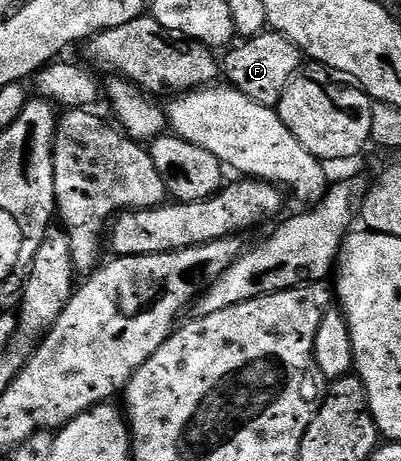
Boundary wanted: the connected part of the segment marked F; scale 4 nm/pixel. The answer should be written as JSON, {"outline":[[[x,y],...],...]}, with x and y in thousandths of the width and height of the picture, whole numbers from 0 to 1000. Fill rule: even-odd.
{"outline":[[[666,65],[651,78],[626,80],[603,91],[596,104],[581,104],[561,115],[564,132],[559,126],[549,139],[559,165],[574,171],[566,174],[571,189],[599,195],[599,204],[628,213],[628,221],[648,221],[648,230],[691,236],[733,167],[756,154],[753,111],[726,87],[681,65]]]}

